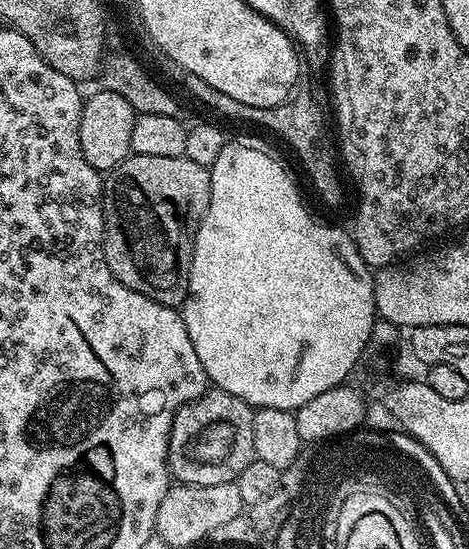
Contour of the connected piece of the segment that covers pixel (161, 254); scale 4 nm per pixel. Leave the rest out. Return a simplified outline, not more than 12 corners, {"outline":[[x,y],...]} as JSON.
{"outline":[[131,153],[102,179],[116,280],[186,301],[210,172]]}

